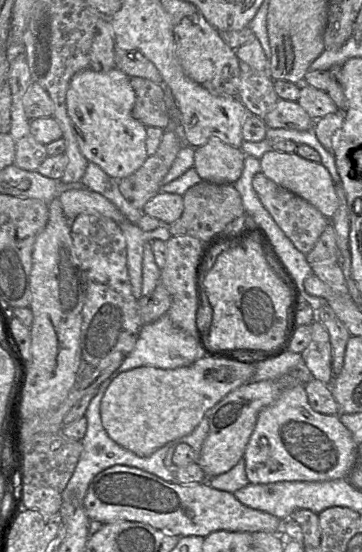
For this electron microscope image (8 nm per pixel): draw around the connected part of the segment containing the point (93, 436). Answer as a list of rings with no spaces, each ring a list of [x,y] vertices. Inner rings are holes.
[[[109,377],[102,384],[100,384],[95,396],[90,401],[90,404],[86,410],[85,418],[87,419],[87,431],[85,436],[81,440],[83,450],[73,472],[73,475],[71,476],[65,489],[61,492],[63,502],[71,502],[73,505],[83,505],[83,499],[93,478],[103,470],[115,465],[134,467],[151,473],[169,483],[176,482],[173,471],[168,469],[164,464],[164,460],[166,457],[165,455],[169,450],[169,443],[167,443],[148,457],[139,457],[113,441],[103,428],[100,416],[101,400],[105,391],[115,378],[116,377]]]

